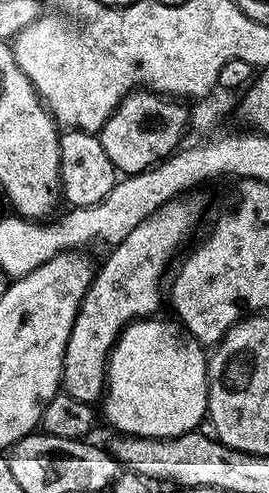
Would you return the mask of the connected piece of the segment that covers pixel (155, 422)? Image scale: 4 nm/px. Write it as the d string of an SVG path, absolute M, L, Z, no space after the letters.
M149 318L146 320L135 320L133 324L128 324L123 330L120 331L120 337L116 339L116 343L112 345L111 352L108 353L108 363L106 365L106 387L104 389L104 395L102 397L102 405L104 404L104 412L102 408L102 416L108 419L108 424L113 428L113 433L119 434L121 436L141 436L147 440L173 440L176 436L181 436L187 432L195 432L201 427L200 423L203 425L205 423L206 417L208 415L208 356L206 355L205 345L199 344L199 342L194 339L189 332L185 332L183 327L179 323L173 322L171 319L160 320L161 318Z

